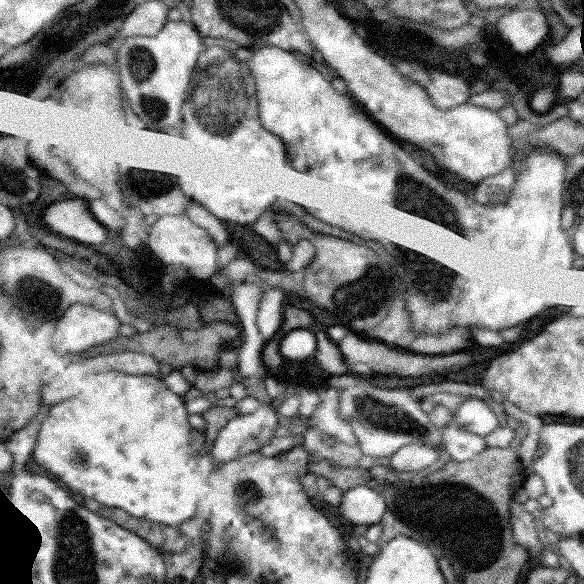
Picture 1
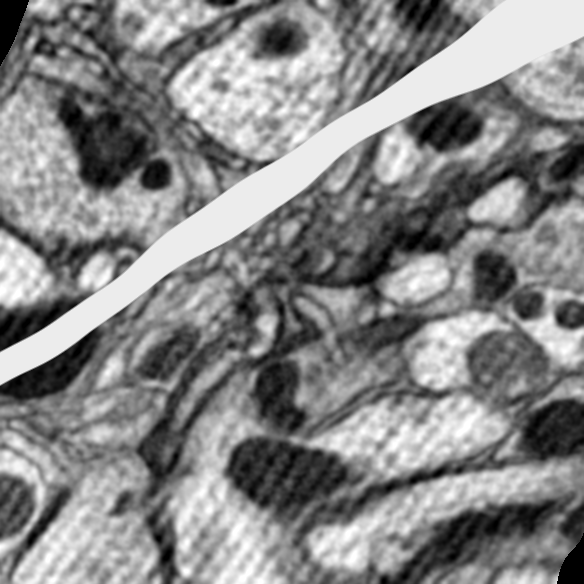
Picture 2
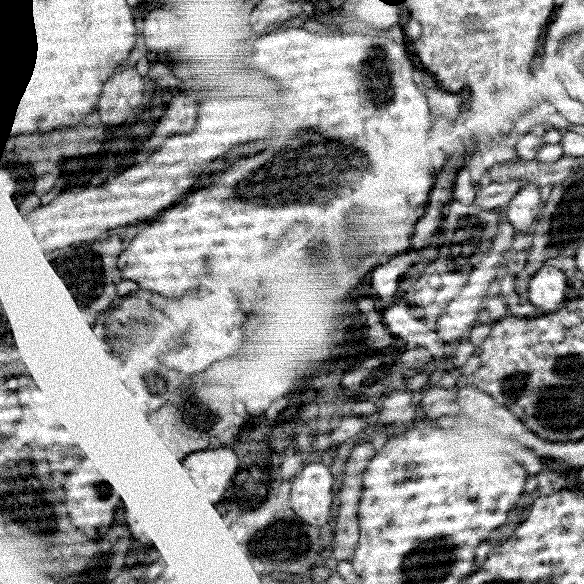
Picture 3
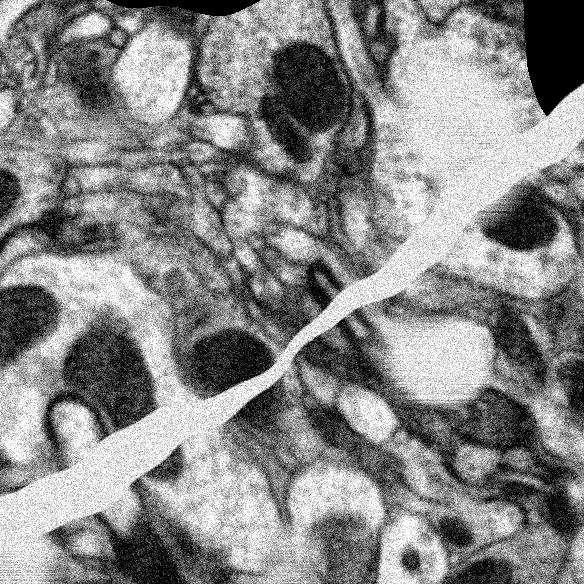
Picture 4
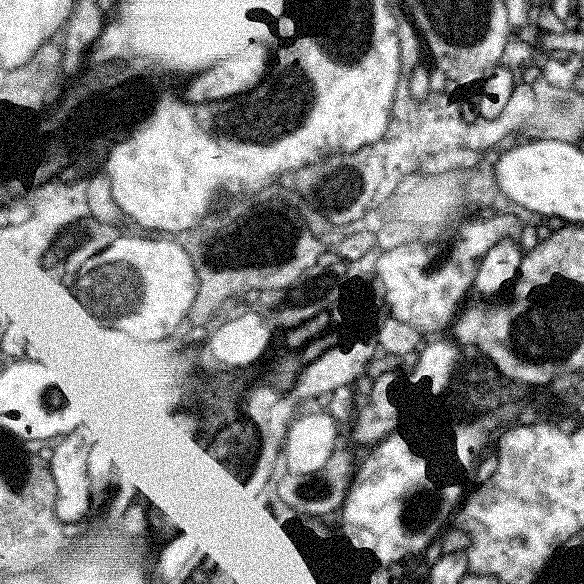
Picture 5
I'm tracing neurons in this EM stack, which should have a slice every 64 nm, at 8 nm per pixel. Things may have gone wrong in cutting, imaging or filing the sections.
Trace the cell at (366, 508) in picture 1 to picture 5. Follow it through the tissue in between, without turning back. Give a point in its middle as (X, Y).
(499, 274)

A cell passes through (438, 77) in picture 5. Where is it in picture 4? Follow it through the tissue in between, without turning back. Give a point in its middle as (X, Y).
(72, 204)

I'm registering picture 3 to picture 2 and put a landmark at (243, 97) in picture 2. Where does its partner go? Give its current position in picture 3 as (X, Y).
(448, 493)

